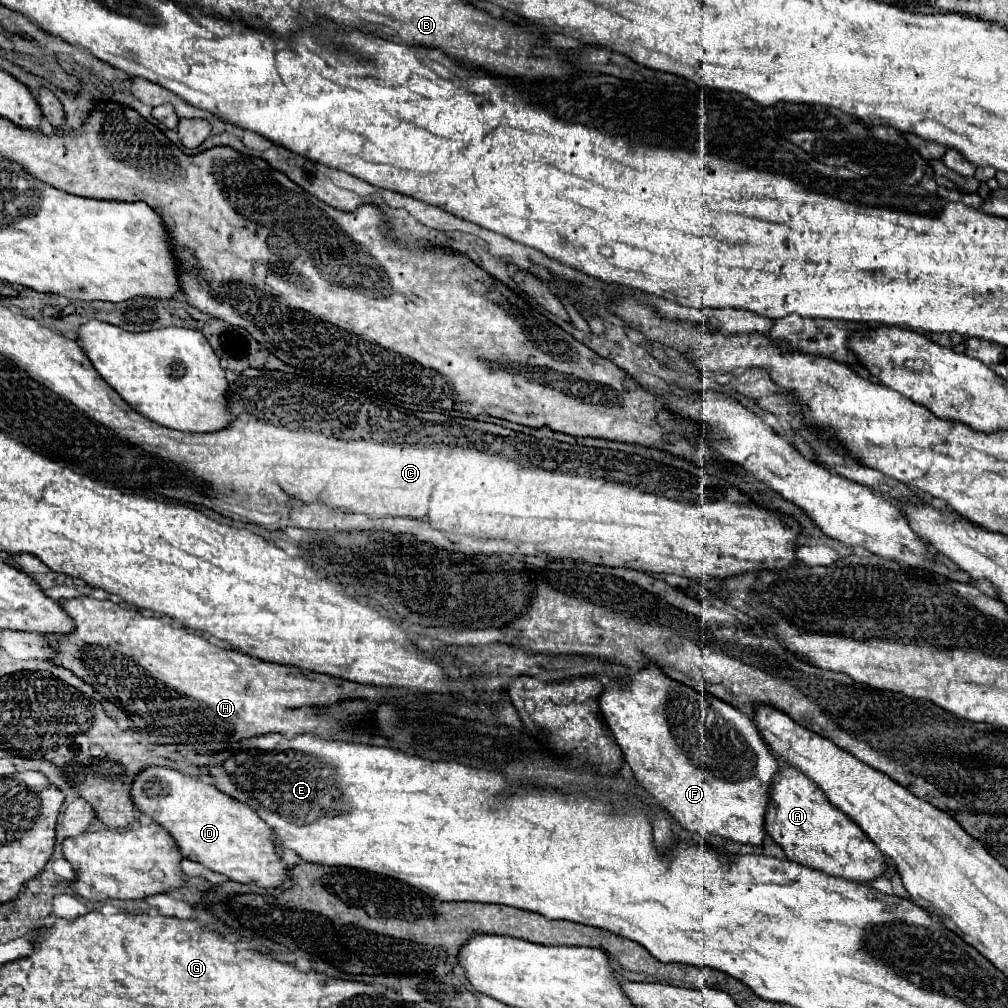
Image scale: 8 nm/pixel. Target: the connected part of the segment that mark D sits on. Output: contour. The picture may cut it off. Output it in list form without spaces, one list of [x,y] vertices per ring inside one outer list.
[[[150,766],[134,780],[132,800],[144,814],[172,834],[188,860],[200,862],[234,882],[254,884],[258,888],[280,888],[290,878],[290,870],[282,864],[270,826],[252,808],[196,776]]]

